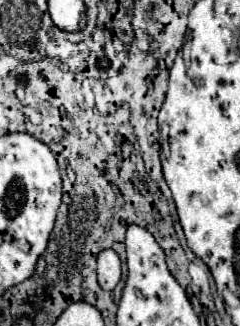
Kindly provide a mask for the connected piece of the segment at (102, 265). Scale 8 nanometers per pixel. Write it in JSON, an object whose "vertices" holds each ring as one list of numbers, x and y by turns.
{"vertices":[[105,250,101,256,97,256,97,276,101,288,113,290,117,286,121,278,121,262,113,250]]}

